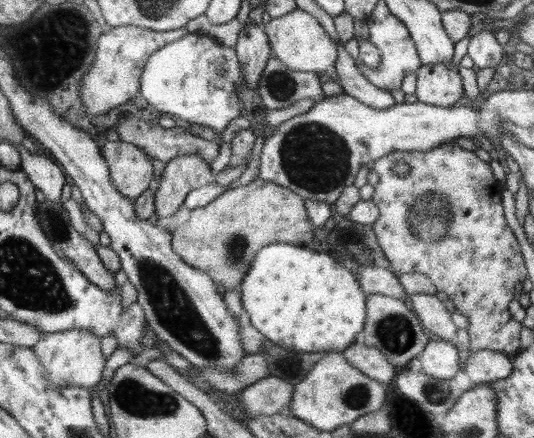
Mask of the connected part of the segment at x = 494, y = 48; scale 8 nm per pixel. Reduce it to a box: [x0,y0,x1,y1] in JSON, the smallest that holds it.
[467,30,503,69]

